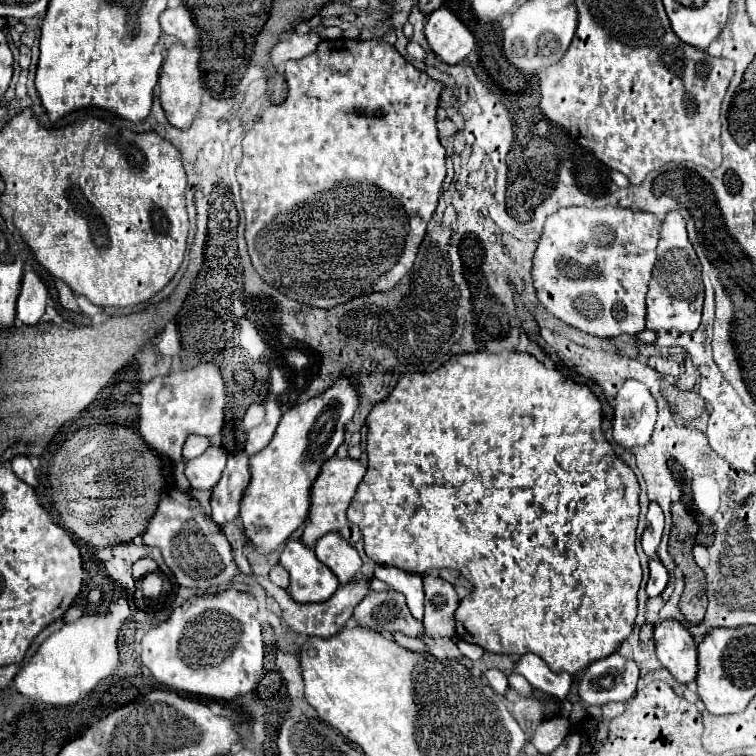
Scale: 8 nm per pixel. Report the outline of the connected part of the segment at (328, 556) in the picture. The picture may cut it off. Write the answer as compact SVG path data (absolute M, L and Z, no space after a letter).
M337 533L321 537L315 545L315 555L337 575L341 585L351 583L363 565L357 549L349 545L345 539L341 539Z

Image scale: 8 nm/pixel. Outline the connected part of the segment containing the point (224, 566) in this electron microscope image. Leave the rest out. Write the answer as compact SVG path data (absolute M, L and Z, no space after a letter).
M173 489L161 497L157 513L143 535L143 543L161 549L165 565L173 571L181 587L195 587L205 591L209 587L231 583L235 575L241 573L221 527L205 515L191 493L185 495L183 491Z

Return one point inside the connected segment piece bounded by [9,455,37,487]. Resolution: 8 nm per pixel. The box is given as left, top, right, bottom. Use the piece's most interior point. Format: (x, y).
(20, 464)

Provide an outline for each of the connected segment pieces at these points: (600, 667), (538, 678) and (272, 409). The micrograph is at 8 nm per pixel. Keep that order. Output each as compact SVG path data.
M619 653L593 661L577 683L577 697L587 705L605 705L609 701L627 701L635 693L639 667Z
M525 653L519 657L519 661L515 661L513 665L513 673L523 675L533 689L551 695L551 697L559 697L561 701L565 699L565 695L571 689L571 675L569 673L553 673L537 655L533 653Z
M269 395L265 401L263 401L265 409L267 409L267 417L261 425L253 427L249 433L247 433L247 443L245 443L245 451L249 455L255 455L259 453L271 439L273 439L273 433L275 433L275 427L281 419L281 409L277 405L277 399L273 395Z

